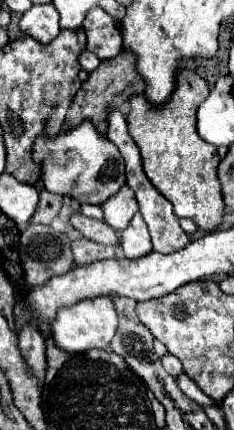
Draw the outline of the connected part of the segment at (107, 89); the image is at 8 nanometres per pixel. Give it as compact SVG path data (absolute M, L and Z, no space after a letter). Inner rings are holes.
M123 49L113 59L101 61L101 65L89 73L89 79L81 85L81 89L77 91L77 95L67 111L63 131L79 125L83 119L91 119L95 123L97 131L105 133L107 131L107 109L109 107L123 107L123 103L127 103L131 93L143 93L145 87L147 85L145 85L143 77L139 77L139 71L137 71L137 55Z

